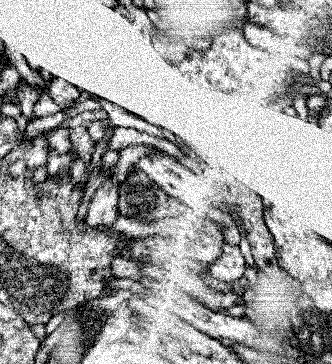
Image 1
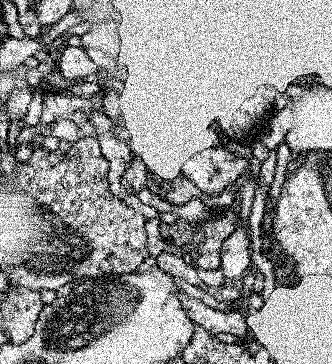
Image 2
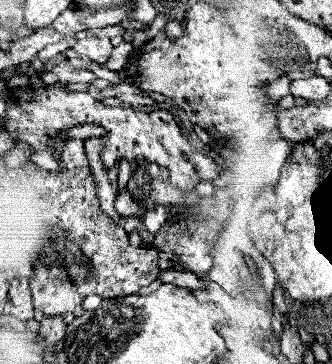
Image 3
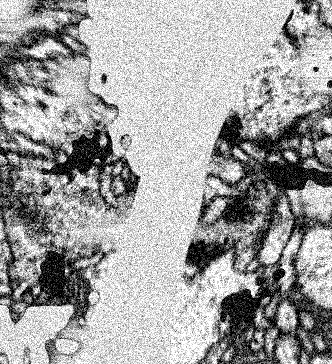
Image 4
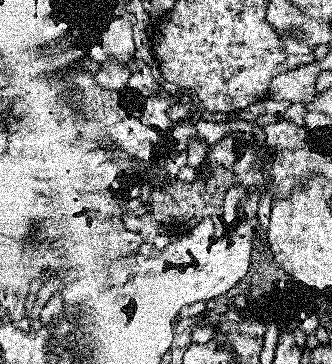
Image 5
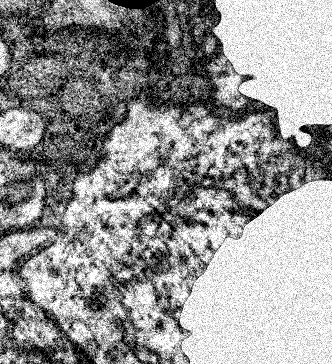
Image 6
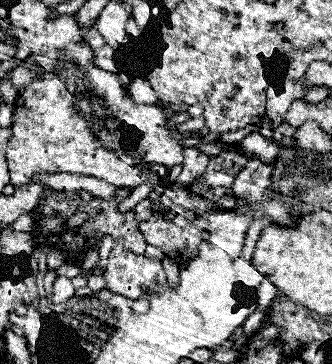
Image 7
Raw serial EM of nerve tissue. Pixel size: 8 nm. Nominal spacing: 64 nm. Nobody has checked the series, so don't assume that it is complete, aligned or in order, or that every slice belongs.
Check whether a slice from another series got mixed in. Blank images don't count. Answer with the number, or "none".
6

